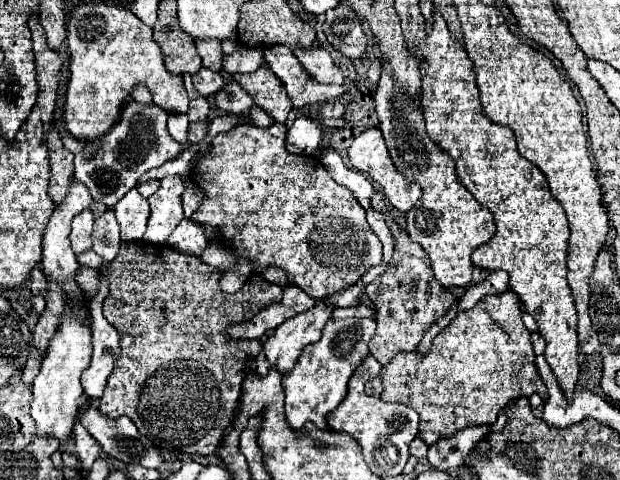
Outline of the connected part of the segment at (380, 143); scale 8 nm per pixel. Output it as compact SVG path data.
M371 127L371 129L363 131L359 137L355 137L355 141L353 141L351 147L349 147L349 159L351 159L351 165L353 165L357 171L369 175L369 177L383 189L385 199L387 199L395 209L407 213L407 211L417 203L417 199L421 197L421 187L419 187L415 181L405 179L399 171L395 171L395 165L393 165L393 161L391 161L391 157L389 157L389 151L387 151L387 147L385 147L385 139L383 139L383 135L381 135L381 131L379 131L377 127Z

